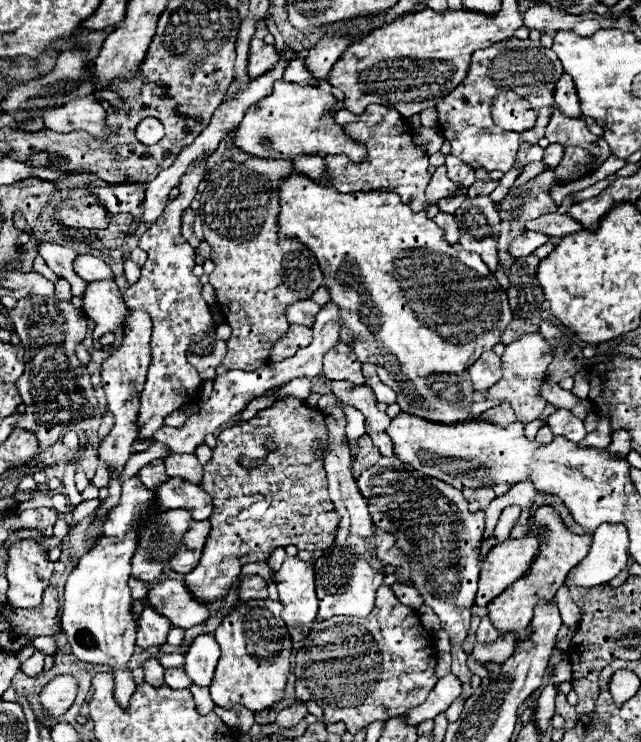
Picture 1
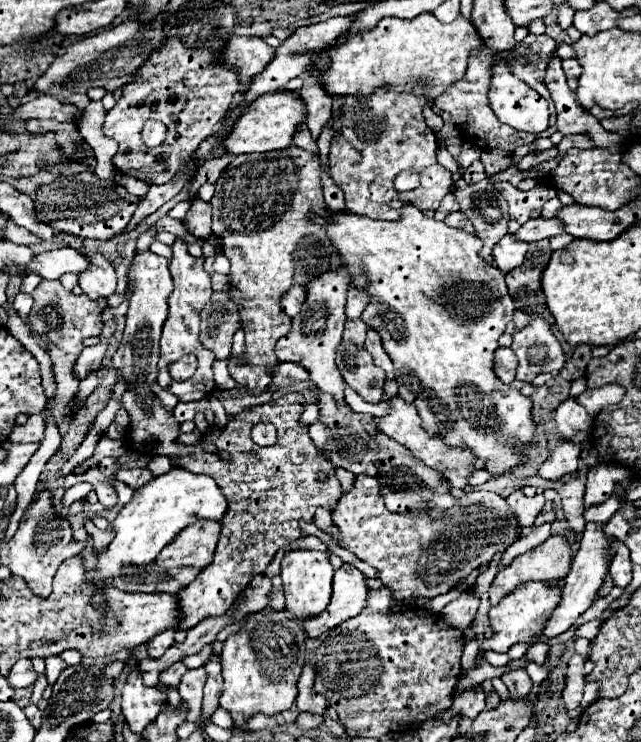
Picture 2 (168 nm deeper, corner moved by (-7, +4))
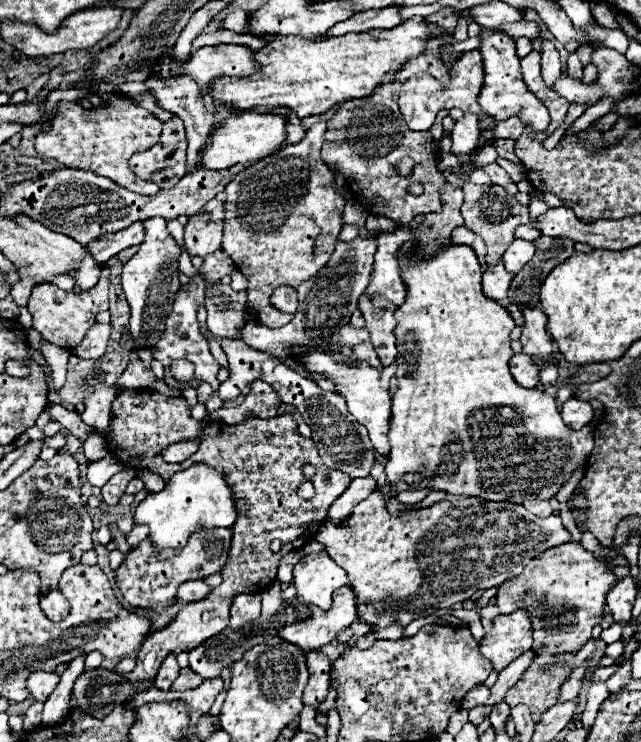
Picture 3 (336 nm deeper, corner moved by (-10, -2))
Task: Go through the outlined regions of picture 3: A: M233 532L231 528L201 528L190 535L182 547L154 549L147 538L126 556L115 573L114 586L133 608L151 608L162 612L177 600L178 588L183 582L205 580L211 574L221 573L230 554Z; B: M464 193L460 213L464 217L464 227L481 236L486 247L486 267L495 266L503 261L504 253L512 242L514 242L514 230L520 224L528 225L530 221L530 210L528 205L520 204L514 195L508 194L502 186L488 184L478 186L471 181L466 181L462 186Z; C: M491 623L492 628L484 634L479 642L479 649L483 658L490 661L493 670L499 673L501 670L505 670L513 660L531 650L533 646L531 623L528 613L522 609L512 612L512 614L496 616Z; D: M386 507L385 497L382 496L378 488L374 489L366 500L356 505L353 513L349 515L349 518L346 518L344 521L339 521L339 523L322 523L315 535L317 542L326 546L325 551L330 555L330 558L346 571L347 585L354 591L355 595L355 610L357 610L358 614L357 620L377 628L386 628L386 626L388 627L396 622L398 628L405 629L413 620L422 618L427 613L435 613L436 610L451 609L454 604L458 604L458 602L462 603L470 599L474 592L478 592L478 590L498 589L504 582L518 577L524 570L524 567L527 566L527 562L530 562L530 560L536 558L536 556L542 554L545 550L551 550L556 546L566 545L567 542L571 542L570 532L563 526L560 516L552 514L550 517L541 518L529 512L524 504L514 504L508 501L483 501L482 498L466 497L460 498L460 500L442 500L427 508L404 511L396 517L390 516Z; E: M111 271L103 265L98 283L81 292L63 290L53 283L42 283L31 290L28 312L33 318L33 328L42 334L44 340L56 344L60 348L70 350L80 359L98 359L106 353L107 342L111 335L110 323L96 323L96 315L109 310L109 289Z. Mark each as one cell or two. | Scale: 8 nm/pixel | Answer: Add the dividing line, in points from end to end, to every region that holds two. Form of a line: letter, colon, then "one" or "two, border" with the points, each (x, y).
A: one
B: one
C: one
D: one
E: two, border (95, 322), (85, 332), (81, 340), (70, 350)

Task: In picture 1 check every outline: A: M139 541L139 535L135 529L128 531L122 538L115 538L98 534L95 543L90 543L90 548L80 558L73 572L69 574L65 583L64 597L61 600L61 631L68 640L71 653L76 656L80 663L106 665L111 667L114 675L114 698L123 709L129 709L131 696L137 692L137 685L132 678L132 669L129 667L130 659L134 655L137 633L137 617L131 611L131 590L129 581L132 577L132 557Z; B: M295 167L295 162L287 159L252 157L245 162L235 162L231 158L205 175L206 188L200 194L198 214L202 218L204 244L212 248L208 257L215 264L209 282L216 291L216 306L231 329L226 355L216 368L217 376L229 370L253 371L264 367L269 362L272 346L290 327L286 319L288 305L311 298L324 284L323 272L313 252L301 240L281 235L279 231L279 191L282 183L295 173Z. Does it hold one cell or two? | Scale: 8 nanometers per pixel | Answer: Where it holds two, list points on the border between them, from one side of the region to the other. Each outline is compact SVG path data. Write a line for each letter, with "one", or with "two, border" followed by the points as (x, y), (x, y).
A: one
B: one

